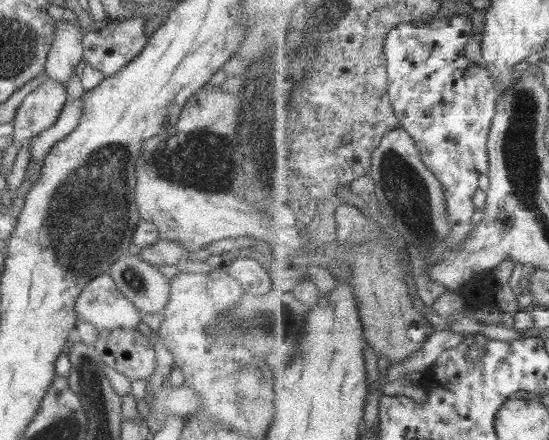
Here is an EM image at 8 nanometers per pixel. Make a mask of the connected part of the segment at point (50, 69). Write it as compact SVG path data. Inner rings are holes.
M55 21L52 46L44 63L44 75L63 87L74 76L74 70L82 61L82 39L86 31L69 21Z

